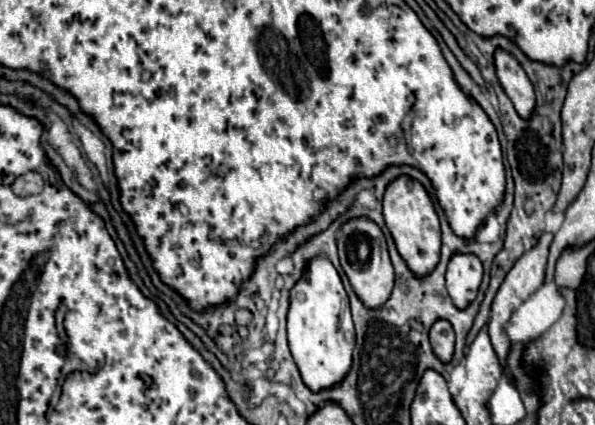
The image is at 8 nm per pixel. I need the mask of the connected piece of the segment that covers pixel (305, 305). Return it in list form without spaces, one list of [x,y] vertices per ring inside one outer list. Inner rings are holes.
[[[316,257],[306,265],[304,279],[290,291],[288,309],[288,341],[292,357],[298,365],[304,385],[320,393],[340,385],[352,367],[352,351],[356,345],[350,303],[338,271],[326,257]]]

